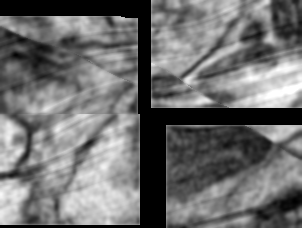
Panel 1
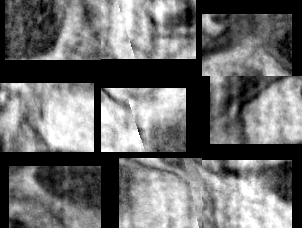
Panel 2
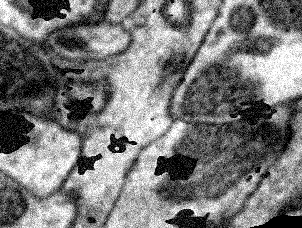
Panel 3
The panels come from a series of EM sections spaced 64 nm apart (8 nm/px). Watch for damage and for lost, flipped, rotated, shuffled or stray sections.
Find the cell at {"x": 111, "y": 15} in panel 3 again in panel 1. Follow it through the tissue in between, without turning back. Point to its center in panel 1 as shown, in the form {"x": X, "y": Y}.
{"x": 122, "y": 35}

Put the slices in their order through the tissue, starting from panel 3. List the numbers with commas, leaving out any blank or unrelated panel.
3, 1, 2

